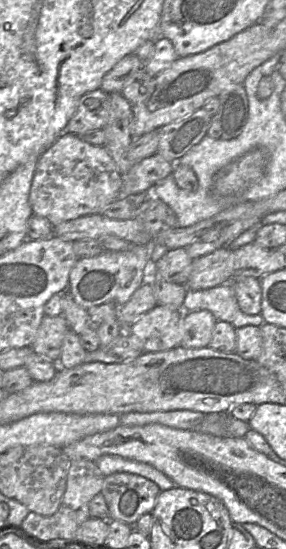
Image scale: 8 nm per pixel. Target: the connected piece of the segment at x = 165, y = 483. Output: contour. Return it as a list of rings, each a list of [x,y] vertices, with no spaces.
[[[109,454],[98,458],[95,461],[95,464],[104,477],[114,473],[126,472],[140,475],[155,482],[161,491],[175,487],[175,483],[169,477],[157,470],[155,467],[146,463]]]

